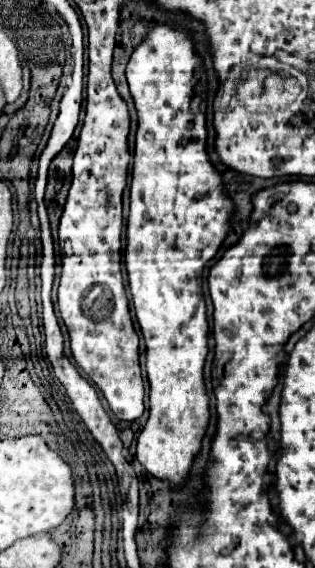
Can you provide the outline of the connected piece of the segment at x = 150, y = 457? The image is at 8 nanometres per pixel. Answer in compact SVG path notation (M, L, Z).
M171 27L151 29L127 63L127 83L137 109L137 139L131 171L125 267L135 315L147 345L147 377L151 385L149 419L137 439L137 459L151 475L179 485L189 475L191 461L201 447L201 437L209 421L209 397L203 385L209 325L201 293L201 271L227 235L233 203L223 195L221 177L215 173L205 153L205 111L197 115L189 111L189 101L197 83L195 49L189 33Z

